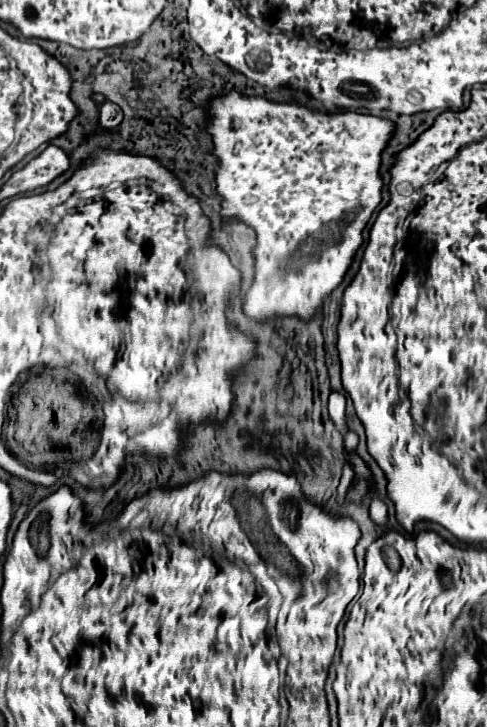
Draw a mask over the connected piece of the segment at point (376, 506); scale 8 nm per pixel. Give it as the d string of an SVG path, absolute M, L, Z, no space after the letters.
M374 496L374 498L370 500L369 514L373 522L376 522L376 524L380 524L380 526L382 527L387 526L388 522L387 505L382 500L380 500L378 496Z

